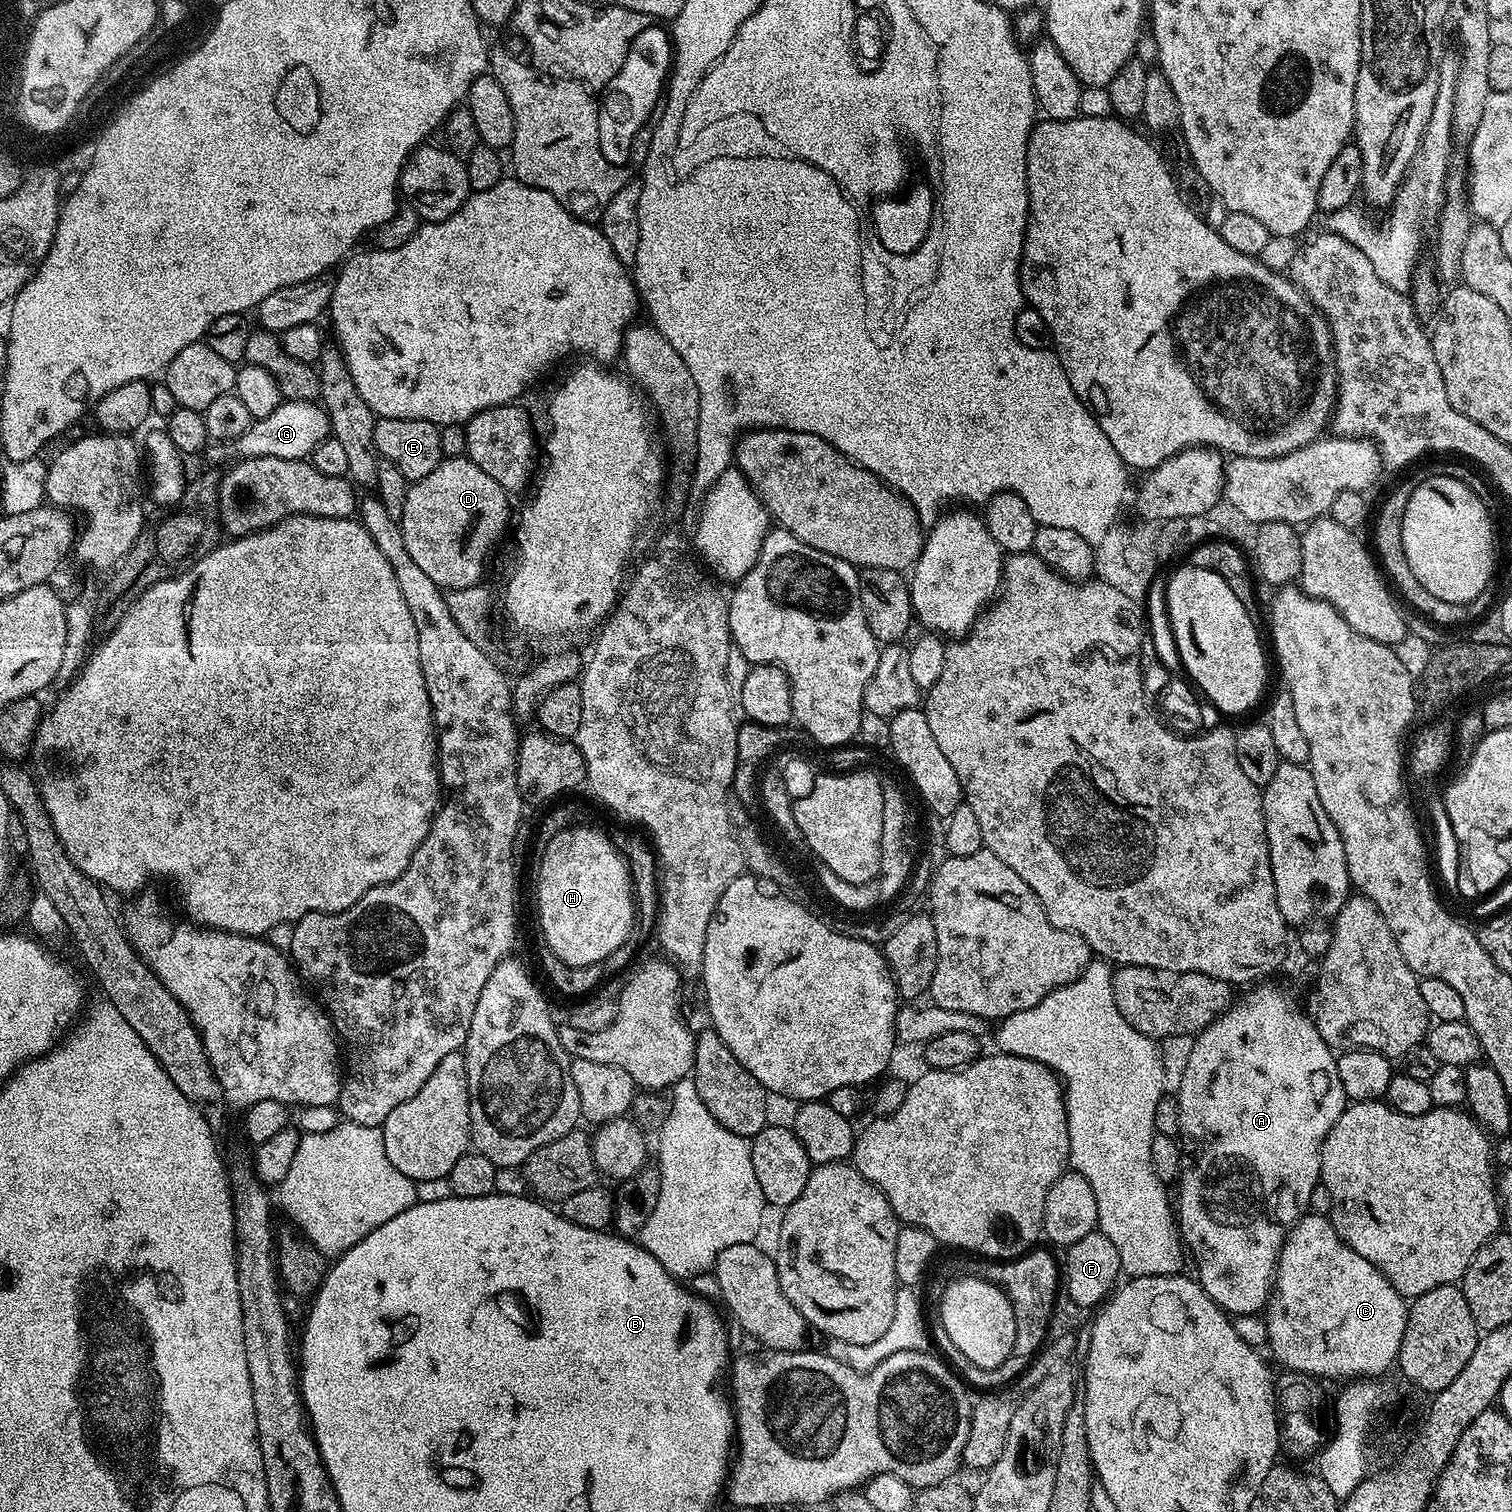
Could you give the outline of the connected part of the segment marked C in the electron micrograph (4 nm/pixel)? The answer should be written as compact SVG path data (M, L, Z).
M1305 1214L1288 1229L1288 1237L1285 1238L1284 1244L1280 1247L1280 1256L1276 1260L1276 1271L1274 1273L1274 1283L1272 1285L1272 1294L1268 1297L1268 1307L1266 1317L1268 1316L1268 1344L1272 1347L1271 1359L1277 1360L1280 1364L1285 1364L1289 1373L1303 1374L1309 1378L1320 1378L1318 1376L1348 1376L1344 1378L1376 1378L1388 1367L1397 1363L1402 1346L1402 1334L1406 1330L1408 1321L1408 1304L1405 1297L1390 1286L1390 1282L1377 1268L1362 1254L1358 1254L1353 1248L1342 1239L1334 1230L1331 1219L1325 1216L1313 1216Z

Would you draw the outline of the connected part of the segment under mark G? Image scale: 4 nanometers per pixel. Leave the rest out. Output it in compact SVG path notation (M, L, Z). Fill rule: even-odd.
M284 400L278 410L266 414L266 418L253 420L252 424L237 440L231 441L230 448L236 458L265 456L287 460L308 460L323 440L329 439L328 414L319 403L310 400Z

